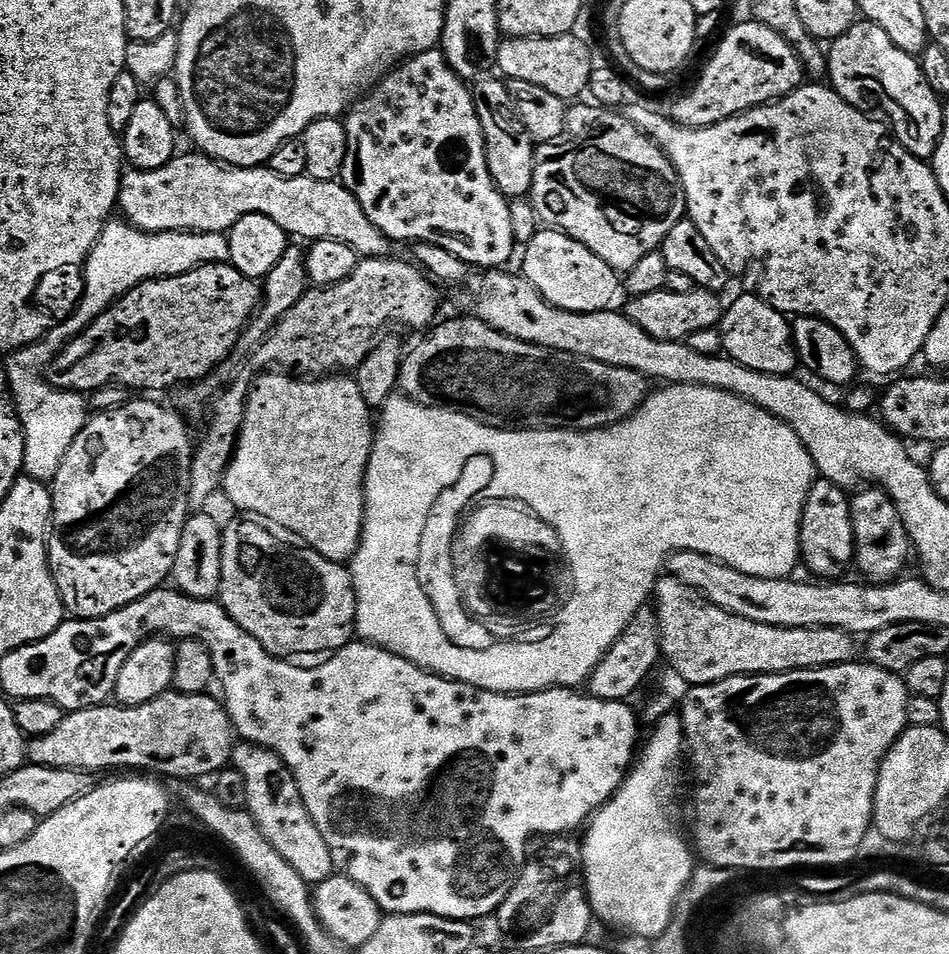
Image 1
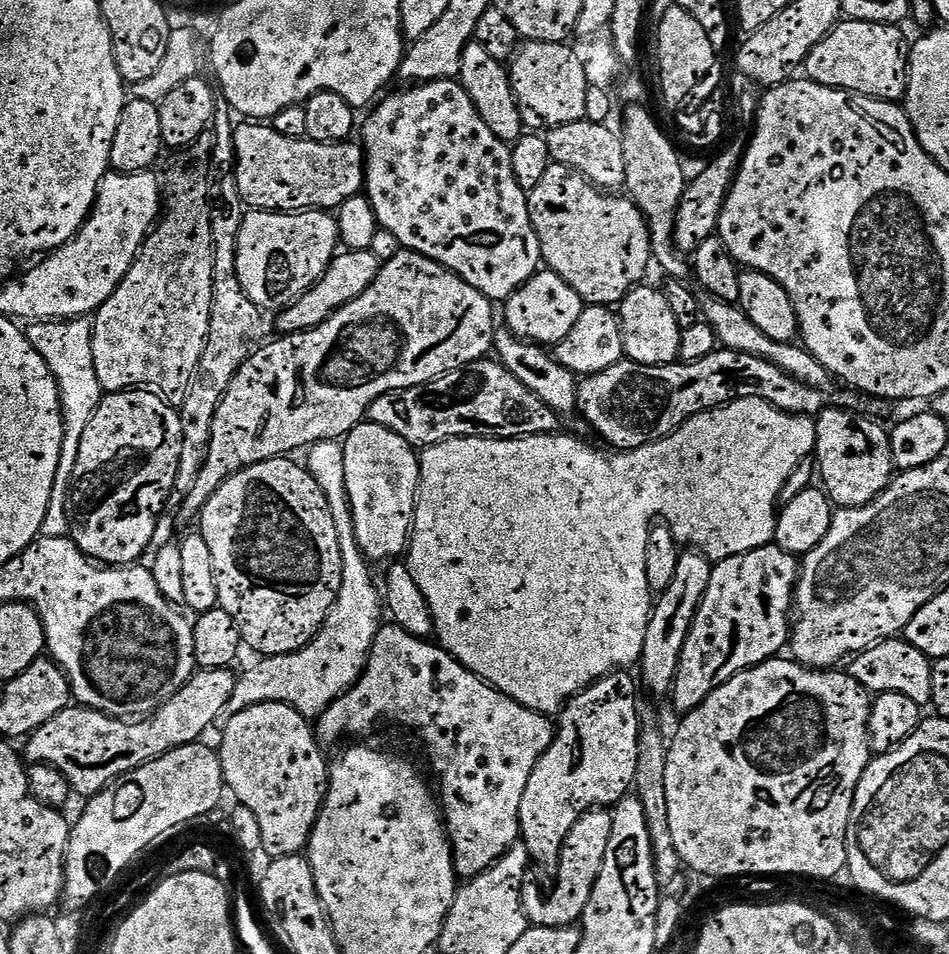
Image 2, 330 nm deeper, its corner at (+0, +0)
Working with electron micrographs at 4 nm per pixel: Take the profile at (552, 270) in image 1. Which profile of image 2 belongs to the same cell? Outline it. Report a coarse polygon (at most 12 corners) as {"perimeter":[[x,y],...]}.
{"perimeter":[[541,270],[503,305],[507,331],[555,346],[584,299]]}

